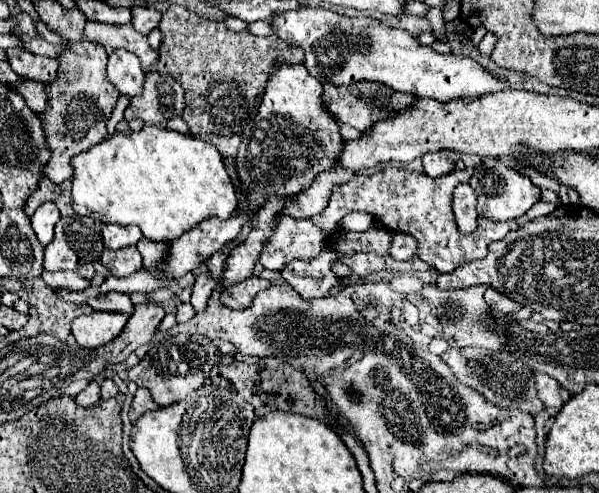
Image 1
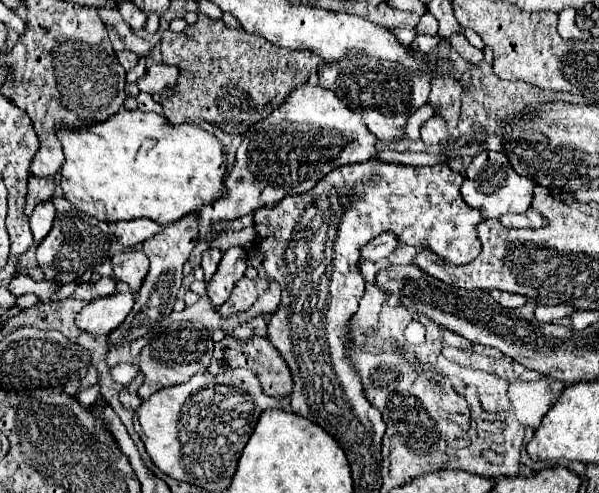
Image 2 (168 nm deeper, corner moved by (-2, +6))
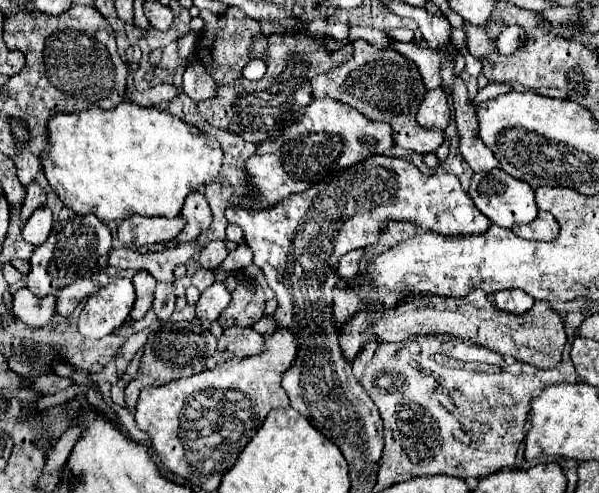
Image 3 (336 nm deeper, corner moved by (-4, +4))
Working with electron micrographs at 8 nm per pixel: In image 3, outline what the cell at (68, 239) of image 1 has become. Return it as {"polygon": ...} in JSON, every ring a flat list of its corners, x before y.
{"polygon":[[72,215,68,219,60,219,54,223,50,237,34,249,30,259,30,273,26,277,26,287,38,297,56,293,56,289,62,289,72,281,86,277,88,271,96,265,98,257,106,255,110,247,110,229,94,215]]}

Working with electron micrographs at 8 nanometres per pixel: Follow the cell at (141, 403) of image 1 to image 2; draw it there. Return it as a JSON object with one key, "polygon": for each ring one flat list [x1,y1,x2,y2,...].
{"polygon":[[138,373,138,375,136,375,136,379,134,379,128,387,124,387,124,389,122,389,122,393,120,393,120,401,122,401,122,405,124,405,126,409,136,411,136,409,140,407,142,399,138,397,138,387,140,387,142,383,144,383,144,375,142,375,142,373]]}

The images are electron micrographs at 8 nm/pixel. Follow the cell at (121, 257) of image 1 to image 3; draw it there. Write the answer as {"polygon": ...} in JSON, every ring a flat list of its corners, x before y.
{"polygon":[[140,271,134,275,132,283,136,287,136,303,134,303,134,309,130,313,130,319,136,321,136,319,142,319,146,315,146,311,152,307,156,279,148,271]]}

